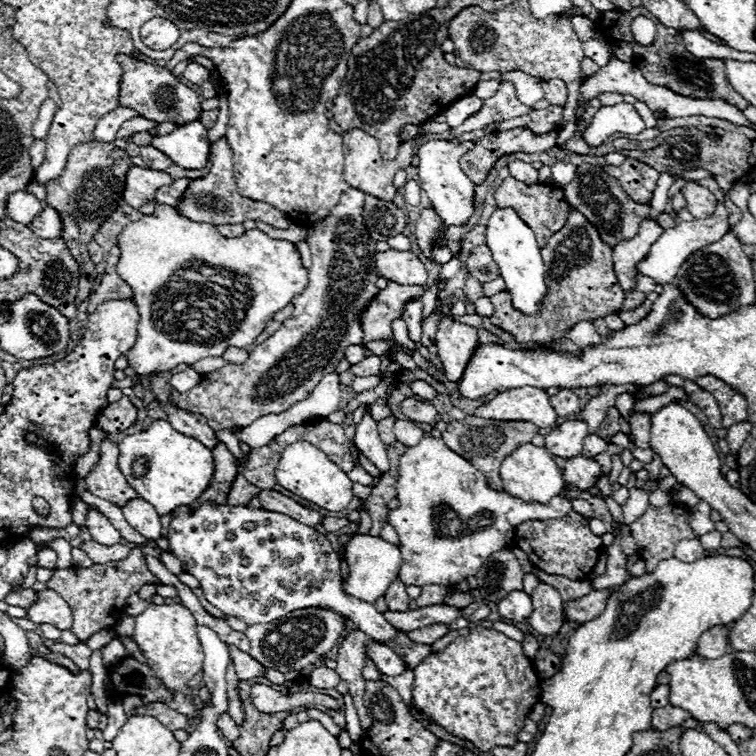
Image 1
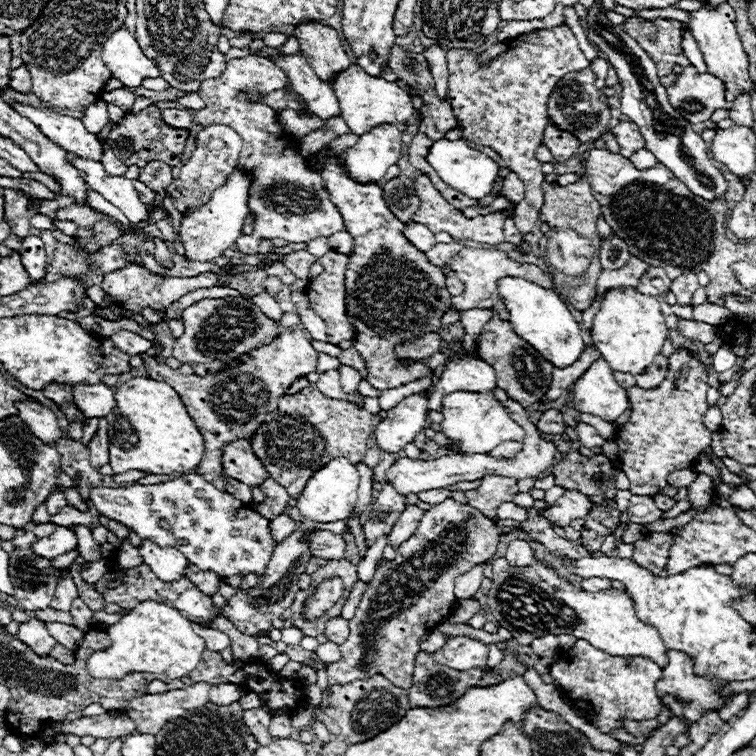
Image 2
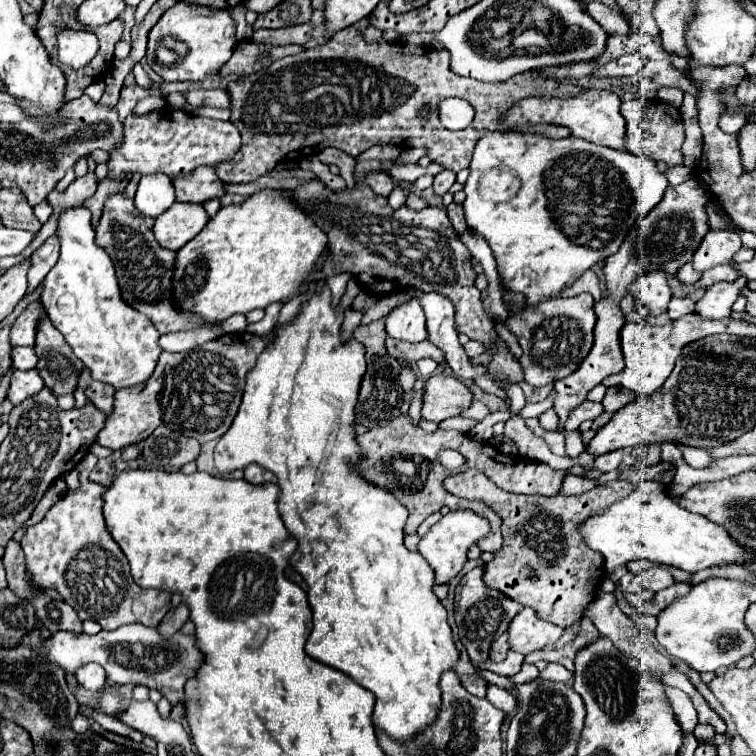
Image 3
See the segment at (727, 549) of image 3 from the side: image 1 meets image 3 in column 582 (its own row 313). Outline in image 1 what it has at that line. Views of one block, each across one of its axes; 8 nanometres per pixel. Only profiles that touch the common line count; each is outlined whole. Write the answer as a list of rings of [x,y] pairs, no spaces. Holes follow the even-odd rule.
[[[498,208],[488,220],[486,244],[494,256],[494,262],[498,264],[500,276],[506,282],[506,292],[510,292],[512,296],[512,306],[526,316],[536,314],[540,310],[542,300],[548,294],[548,288],[544,280],[546,266],[540,256],[534,232],[522,222],[522,218],[512,208]]]

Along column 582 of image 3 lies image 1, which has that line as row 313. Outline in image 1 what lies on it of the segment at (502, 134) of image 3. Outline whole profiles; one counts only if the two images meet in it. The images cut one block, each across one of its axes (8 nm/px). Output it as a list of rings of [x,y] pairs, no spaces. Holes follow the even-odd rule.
[[[156,204],[156,210],[142,220],[130,222],[118,236],[118,246],[122,254],[116,270],[134,288],[140,312],[138,340],[126,358],[140,376],[172,370],[178,364],[192,366],[202,358],[222,356],[230,346],[248,348],[272,314],[290,304],[308,284],[308,270],[302,268],[302,258],[292,242],[268,238],[260,230],[224,240],[216,226],[186,220],[164,204]],[[190,260],[202,260],[202,264],[222,266],[230,272],[230,296],[224,300],[230,310],[172,310],[170,294],[162,294],[162,286]]]

